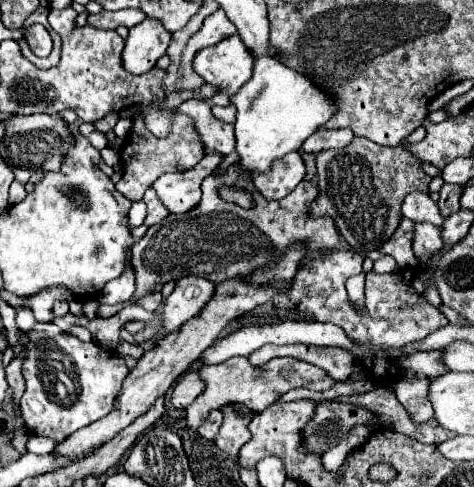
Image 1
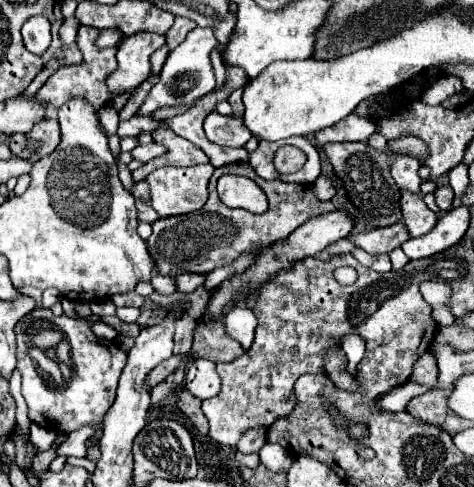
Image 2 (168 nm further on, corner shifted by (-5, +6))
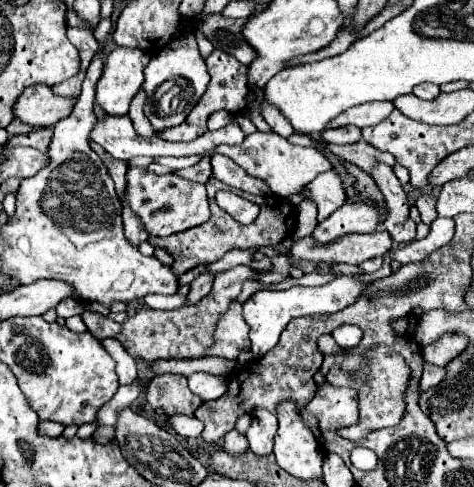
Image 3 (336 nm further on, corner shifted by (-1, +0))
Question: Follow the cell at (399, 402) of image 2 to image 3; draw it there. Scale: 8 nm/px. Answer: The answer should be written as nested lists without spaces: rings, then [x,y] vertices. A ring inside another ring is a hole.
[[[424,363],[424,375],[422,375],[422,381],[420,381],[420,393],[424,393],[426,389],[438,385],[444,377],[446,377],[444,367],[436,367],[432,363]]]

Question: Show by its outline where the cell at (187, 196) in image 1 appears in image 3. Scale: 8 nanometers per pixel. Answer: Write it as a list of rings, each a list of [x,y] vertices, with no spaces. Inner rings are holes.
[[[128,167],[126,183],[128,183],[128,189],[124,193],[124,203],[142,221],[144,229],[152,237],[164,237],[164,235],[192,229],[196,225],[206,223],[210,217],[206,187],[200,183],[182,179],[174,173],[156,175],[146,167]]]

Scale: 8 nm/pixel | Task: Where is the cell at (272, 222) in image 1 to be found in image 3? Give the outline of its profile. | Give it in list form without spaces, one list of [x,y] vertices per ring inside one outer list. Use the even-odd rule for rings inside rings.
[[[210,177],[210,181],[206,183],[206,191],[208,191],[208,201],[210,201],[210,209],[212,209],[212,217],[204,223],[204,225],[198,225],[198,227],[192,227],[188,231],[182,231],[182,233],[176,233],[176,235],[168,235],[168,237],[150,237],[148,243],[150,245],[158,245],[158,247],[164,247],[166,251],[172,251],[172,257],[174,257],[174,265],[172,265],[172,271],[182,275],[186,273],[188,269],[196,267],[196,265],[210,265],[218,259],[224,257],[226,251],[232,251],[232,249],[250,249],[250,247],[266,247],[266,245],[276,245],[280,241],[284,241],[286,237],[292,235],[294,231],[294,223],[296,223],[296,207],[292,203],[288,203],[284,197],[278,197],[278,195],[268,195],[268,197],[258,197],[258,195],[250,195],[250,193],[244,193],[242,197],[256,203],[260,207],[260,213],[256,217],[254,223],[250,225],[240,225],[236,223],[234,219],[230,219],[228,213],[224,213],[216,201],[214,201],[214,195],[218,191],[218,185],[224,185],[222,181]]]

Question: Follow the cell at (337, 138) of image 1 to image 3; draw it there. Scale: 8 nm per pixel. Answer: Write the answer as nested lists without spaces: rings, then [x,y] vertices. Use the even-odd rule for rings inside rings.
[[[338,127],[338,129],[328,129],[322,133],[324,143],[336,143],[336,145],[346,145],[346,143],[356,143],[360,141],[360,129],[358,127]]]

